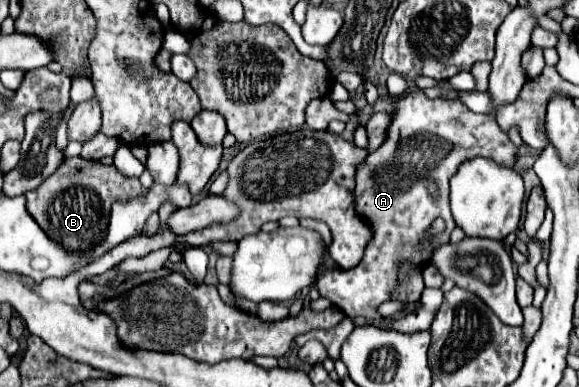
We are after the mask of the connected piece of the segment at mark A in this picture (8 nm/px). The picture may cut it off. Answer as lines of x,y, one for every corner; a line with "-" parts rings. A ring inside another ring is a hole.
421,89
407,93
395,107
385,143
369,153
365,163
357,167
357,211
373,225
375,235
367,245
361,265
347,271
325,271
317,279
321,297
331,299
347,317
367,317
381,329
387,329
391,319
383,319
377,313
377,307
383,301
389,301
397,287
397,263
403,259
413,265
427,265
431,249
449,241
449,233
455,227
449,209
449,179
457,173
459,165
473,157
493,157
493,161
503,163
505,167
513,167
517,161
517,147
513,147
493,115
477,115
459,101
427,99
-
431,177
439,183
441,195
437,199
429,197
425,187
-
437,217
445,219
445,231
431,237
427,251
419,251
421,243
427,239
427,229

